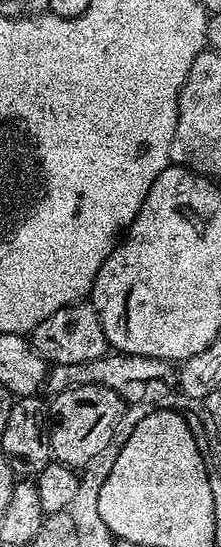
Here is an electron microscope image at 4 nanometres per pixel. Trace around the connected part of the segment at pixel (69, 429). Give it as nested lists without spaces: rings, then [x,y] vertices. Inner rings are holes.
[[[98,384],[91,386],[75,386],[65,392],[56,393],[52,397],[53,409],[47,412],[49,445],[56,463],[67,464],[74,470],[84,468],[107,442],[111,442],[111,434],[115,430],[115,422],[119,422],[123,411],[123,401],[115,390],[107,390]]]

